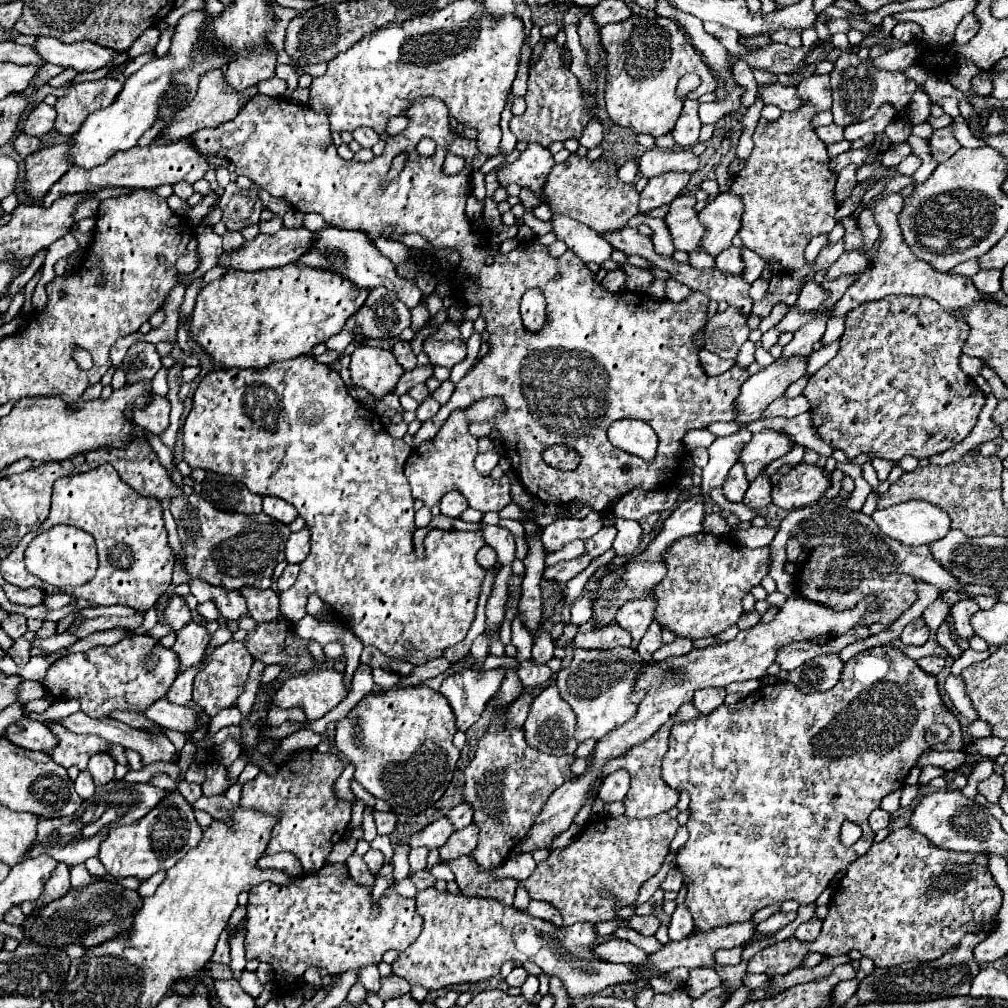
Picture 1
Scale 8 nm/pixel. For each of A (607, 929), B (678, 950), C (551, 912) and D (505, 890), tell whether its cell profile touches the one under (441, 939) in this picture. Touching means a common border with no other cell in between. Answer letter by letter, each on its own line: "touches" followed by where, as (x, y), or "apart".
A: touches (596, 932)
B: touches (657, 968)
C: touches (543, 919)
D: touches (487, 897)

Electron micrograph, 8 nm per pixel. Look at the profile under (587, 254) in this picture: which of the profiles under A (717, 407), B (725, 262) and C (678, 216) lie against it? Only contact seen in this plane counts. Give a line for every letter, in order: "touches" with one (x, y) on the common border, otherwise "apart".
A: touches (576, 255)
B: apart
C: apart

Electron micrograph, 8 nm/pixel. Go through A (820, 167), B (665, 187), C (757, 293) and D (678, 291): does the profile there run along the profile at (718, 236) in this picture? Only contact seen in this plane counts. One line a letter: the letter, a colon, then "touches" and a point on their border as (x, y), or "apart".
A: touches (742, 208)
B: apart
C: apart
D: apart

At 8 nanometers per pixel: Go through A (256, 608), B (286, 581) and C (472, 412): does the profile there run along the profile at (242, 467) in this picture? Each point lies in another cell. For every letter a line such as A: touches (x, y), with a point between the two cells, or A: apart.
A: touches (279, 603)
B: touches (295, 580)
C: touches (406, 477)

